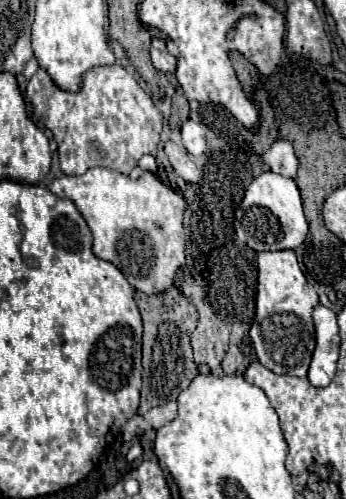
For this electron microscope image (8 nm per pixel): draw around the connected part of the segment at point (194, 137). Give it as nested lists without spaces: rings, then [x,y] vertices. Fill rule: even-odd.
[[[186,120],[182,124],[182,142],[184,148],[188,150],[188,154],[192,156],[200,156],[206,152],[206,140],[204,140],[204,130],[200,128],[200,124]]]

